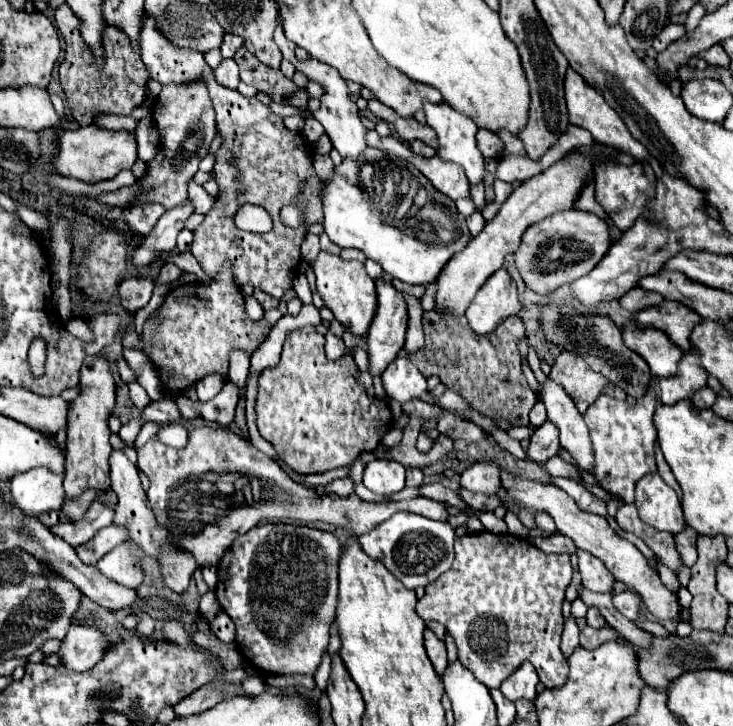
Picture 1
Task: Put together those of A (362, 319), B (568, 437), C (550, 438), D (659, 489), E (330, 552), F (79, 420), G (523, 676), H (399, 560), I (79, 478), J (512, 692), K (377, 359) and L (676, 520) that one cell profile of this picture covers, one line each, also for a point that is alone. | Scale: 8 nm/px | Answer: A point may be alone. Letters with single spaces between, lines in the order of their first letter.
A
B
C
D L
E
F I
G J
H
K

